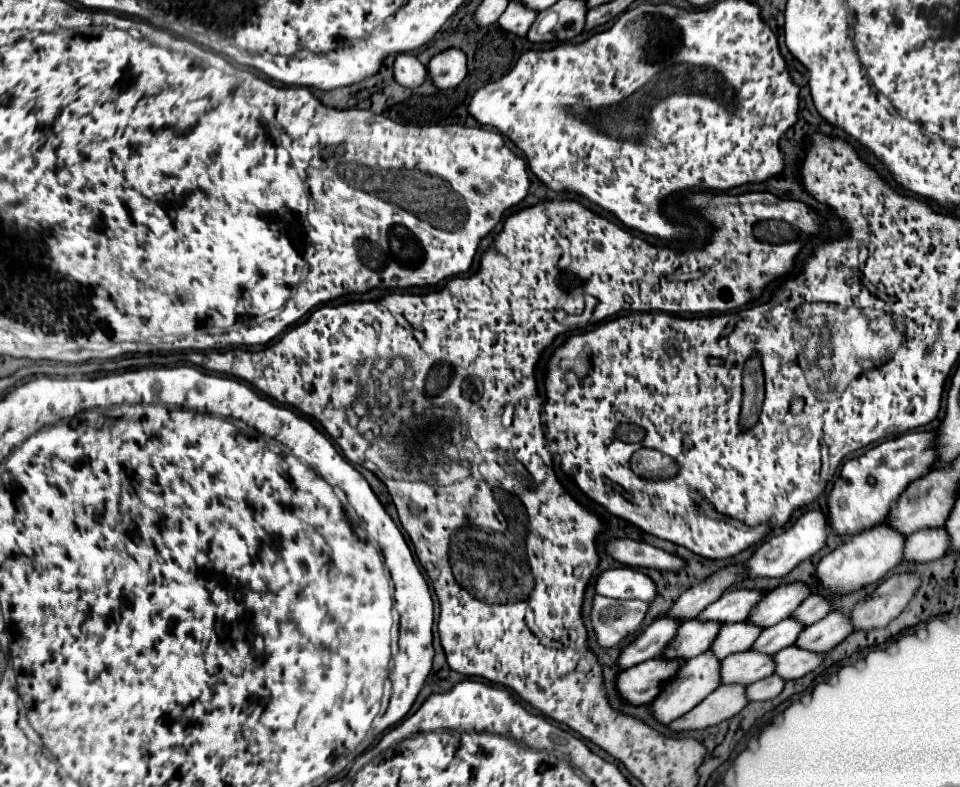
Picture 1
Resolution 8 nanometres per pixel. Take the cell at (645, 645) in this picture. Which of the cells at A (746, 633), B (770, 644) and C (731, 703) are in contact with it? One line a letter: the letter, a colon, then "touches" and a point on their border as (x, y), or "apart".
A: apart
B: apart
C: apart

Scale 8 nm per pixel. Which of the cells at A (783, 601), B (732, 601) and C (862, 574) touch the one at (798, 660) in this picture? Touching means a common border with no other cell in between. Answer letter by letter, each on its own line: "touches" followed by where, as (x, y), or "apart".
A: apart
B: apart
C: apart

